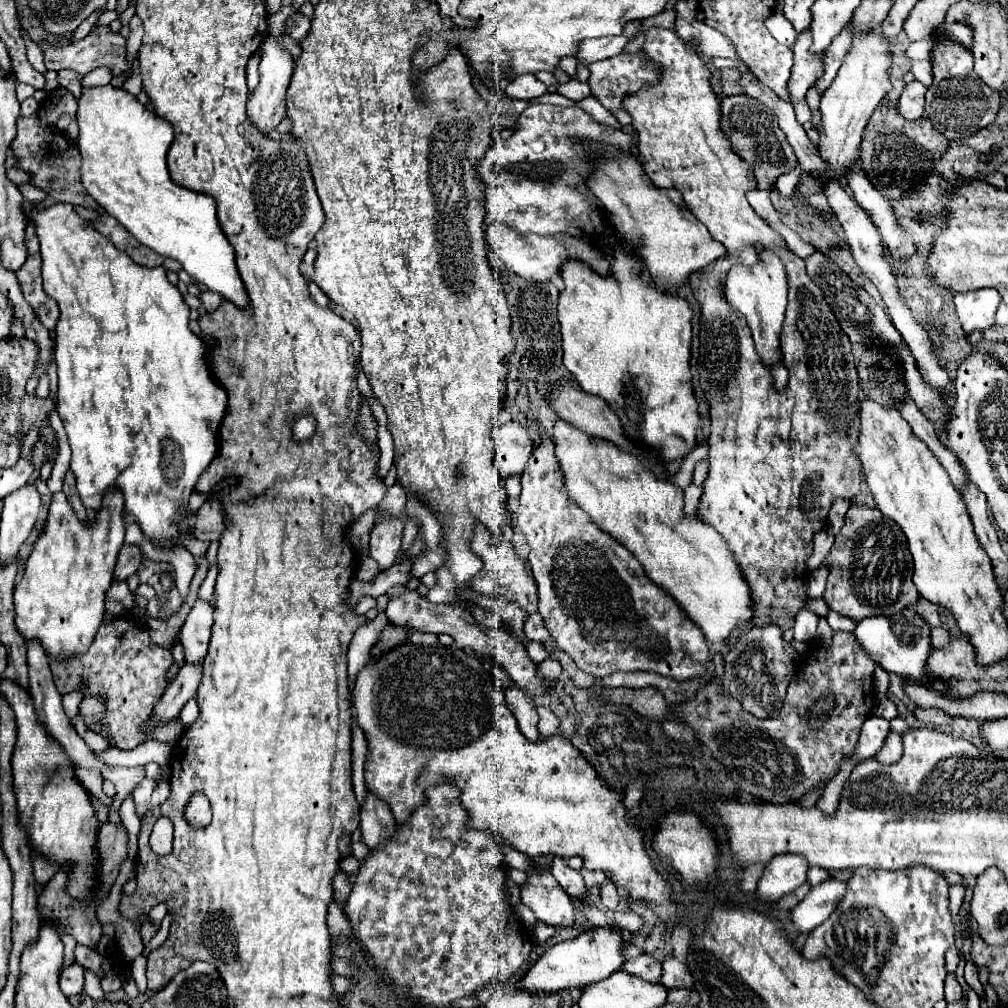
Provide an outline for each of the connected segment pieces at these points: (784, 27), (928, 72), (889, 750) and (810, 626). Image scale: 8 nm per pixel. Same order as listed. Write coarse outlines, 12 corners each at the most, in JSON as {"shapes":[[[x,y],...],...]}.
{"shapes":[[[774,13],[766,23],[772,37],[794,47],[796,29],[782,15]],[[928,61],[912,63],[916,79],[926,87],[932,85]],[[890,731],[876,759],[892,765],[902,757],[902,735]],[[802,607],[794,623],[796,641],[812,641],[818,615]]]}

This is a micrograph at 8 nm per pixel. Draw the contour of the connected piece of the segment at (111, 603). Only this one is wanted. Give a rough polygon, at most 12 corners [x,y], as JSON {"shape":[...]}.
{"shape":[[114,581],[106,597],[106,613],[122,617],[134,607],[126,581]]}

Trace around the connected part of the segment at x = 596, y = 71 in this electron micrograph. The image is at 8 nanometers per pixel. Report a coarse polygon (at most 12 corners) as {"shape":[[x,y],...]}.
{"shape":[[644,53],[590,65],[592,95],[628,125],[622,97],[656,83]]}

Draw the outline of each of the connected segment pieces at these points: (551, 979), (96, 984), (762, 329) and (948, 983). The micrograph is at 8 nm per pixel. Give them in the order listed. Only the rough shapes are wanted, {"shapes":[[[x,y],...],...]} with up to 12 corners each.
{"shapes":[[[618,927],[560,941],[516,983],[550,995],[622,967]],[[86,971],[84,991],[94,999],[106,999],[100,979]],[[758,249],[758,265],[734,265],[726,301],[746,317],[756,351],[772,365],[776,389],[780,365],[786,269]],[[955,973],[944,981],[945,1000],[956,1003],[960,999],[960,984]]]}

